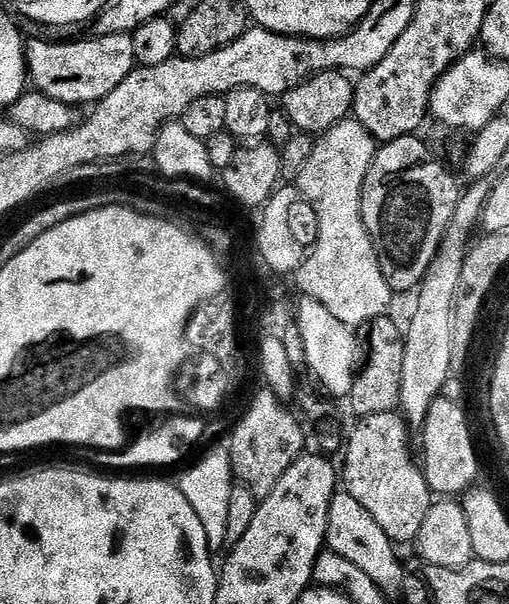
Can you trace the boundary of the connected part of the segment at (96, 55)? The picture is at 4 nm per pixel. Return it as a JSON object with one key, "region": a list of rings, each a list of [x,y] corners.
{"region":[[[130,33],[91,35],[88,41],[63,41],[60,45],[54,45],[51,41],[28,40],[25,52],[30,84],[45,95],[58,101],[64,101],[65,104],[72,107],[80,107],[79,105],[91,107],[103,101],[105,95],[109,95],[109,91],[118,87],[137,67]]]}

